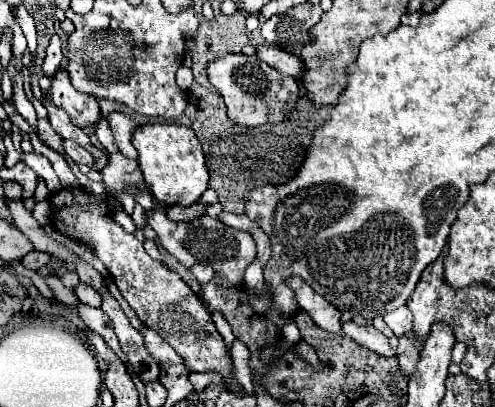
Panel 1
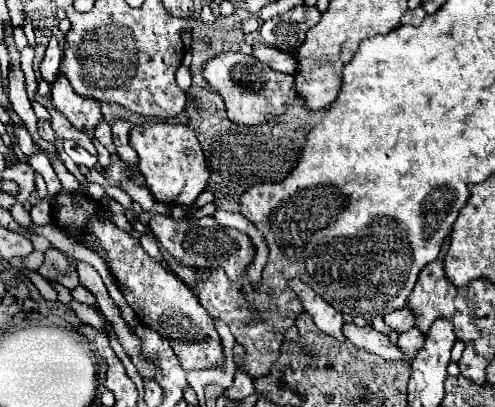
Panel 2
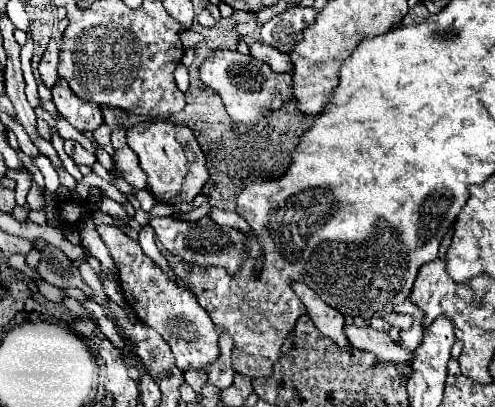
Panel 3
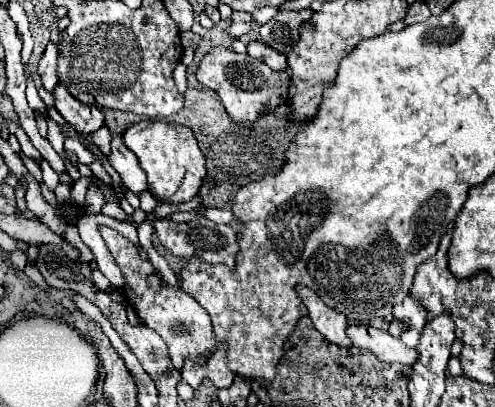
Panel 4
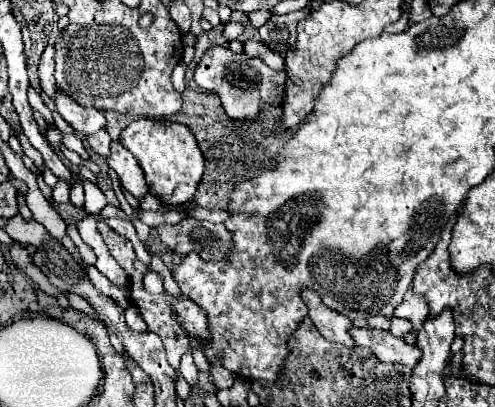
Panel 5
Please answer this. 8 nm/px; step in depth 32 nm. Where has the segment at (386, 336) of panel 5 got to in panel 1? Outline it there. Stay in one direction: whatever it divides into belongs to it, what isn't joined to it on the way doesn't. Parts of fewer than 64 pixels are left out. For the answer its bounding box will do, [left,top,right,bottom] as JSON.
[342,320,396,356]

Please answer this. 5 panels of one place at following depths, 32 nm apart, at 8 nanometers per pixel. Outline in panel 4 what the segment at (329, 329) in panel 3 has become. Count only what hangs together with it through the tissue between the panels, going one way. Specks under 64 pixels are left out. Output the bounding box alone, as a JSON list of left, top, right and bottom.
[296,286,352,346]

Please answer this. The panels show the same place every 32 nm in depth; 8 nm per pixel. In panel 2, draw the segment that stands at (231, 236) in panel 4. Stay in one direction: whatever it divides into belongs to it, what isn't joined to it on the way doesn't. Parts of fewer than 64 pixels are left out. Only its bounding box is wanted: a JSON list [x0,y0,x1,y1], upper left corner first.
[150,214,254,280]

